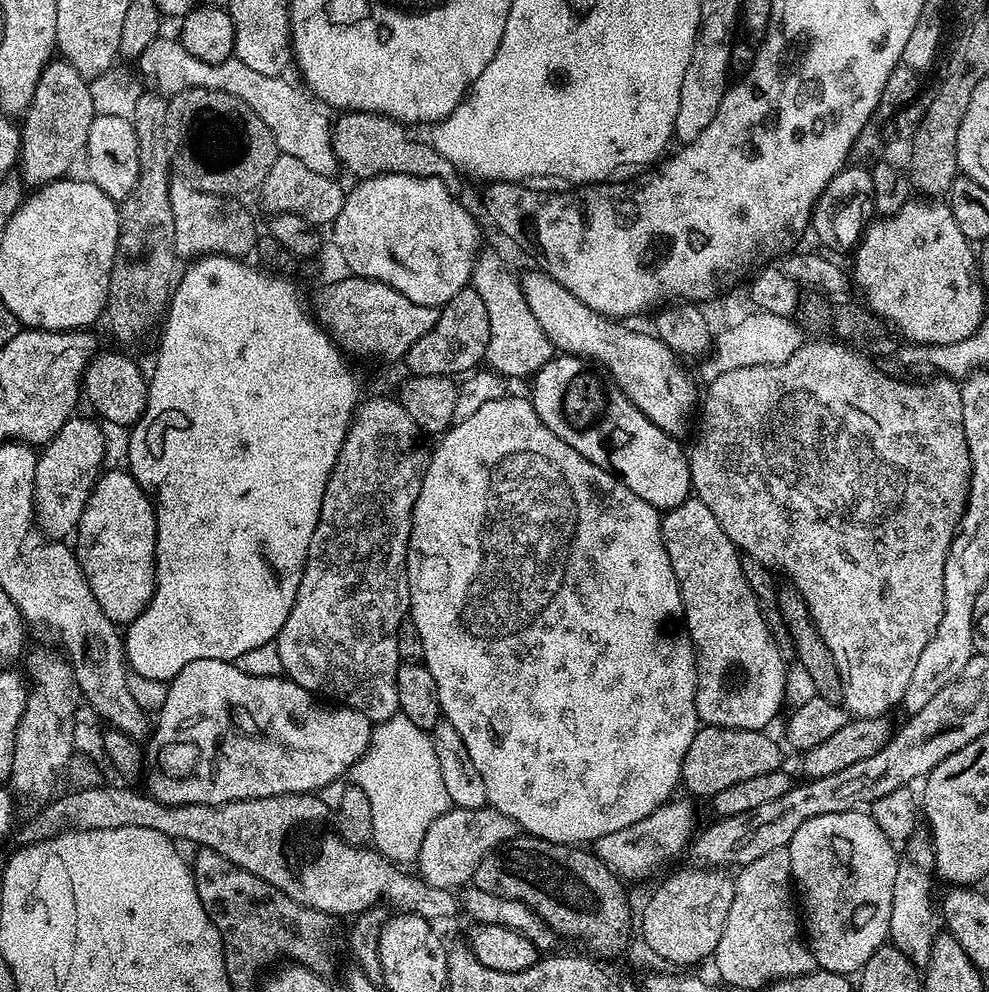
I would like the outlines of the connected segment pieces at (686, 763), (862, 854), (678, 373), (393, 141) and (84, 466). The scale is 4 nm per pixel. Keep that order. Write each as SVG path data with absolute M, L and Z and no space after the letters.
M697 727L694 742L690 742L690 750L686 750L686 758L682 762L680 778L683 787L688 787L693 797L711 798L736 782L779 769L782 764L780 747L764 730L755 732L741 728Z
M853 810L850 812L839 812L838 814L822 814L818 818L810 818L810 822L802 822L794 834L794 838L788 843L787 849L790 854L790 868L792 870L792 879L795 887L798 889L798 896L804 899L804 908L802 904L802 924L806 929L806 943L812 949L812 959L820 968L825 968L831 972L842 972L845 974L859 973L872 955L880 948L885 947L889 939L888 927L890 926L891 916L891 898L894 891L894 878L898 857L896 858L897 845L878 830L878 822L864 810Z
M532 272L523 278L522 287L538 326L549 336L555 351L581 358L593 356L597 360L595 363L610 377L611 383L620 388L622 394L626 394L626 398L630 398L630 402L634 402L634 406L638 406L638 410L654 422L654 426L662 429L667 436L683 437L688 428L684 419L692 412L692 384L680 365L683 363L655 335L647 336L644 332L623 328L620 325L623 323L595 312L557 280L540 272Z
M349 112L337 115L332 130L332 149L336 155L337 165L345 168L350 175L356 176L357 181L369 180L372 176L382 176L385 172L394 174L406 174L440 181L444 185L450 182L450 178L458 175L458 170L450 170L452 163L446 161L446 172L442 168L436 168L436 156L438 150L434 150L423 139L411 140L403 136L406 132L405 125L380 116L376 112Z
M80 414L73 415L56 434L39 449L36 458L36 469L34 470L34 494L32 499L36 509L36 524L39 531L47 539L53 542L60 542L65 539L64 535L71 533L79 524L82 518L82 510L86 506L88 496L96 485L98 477L101 475L104 458L104 434L101 425L95 419L83 420Z

